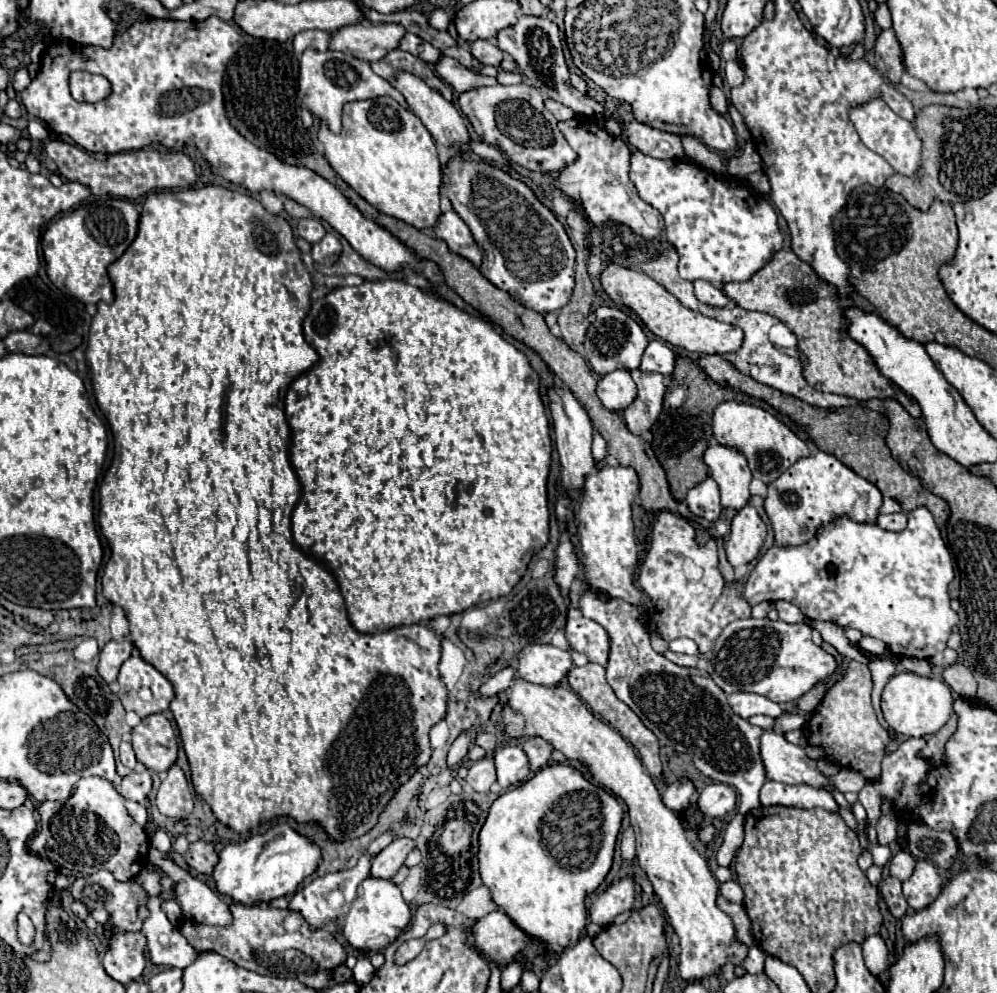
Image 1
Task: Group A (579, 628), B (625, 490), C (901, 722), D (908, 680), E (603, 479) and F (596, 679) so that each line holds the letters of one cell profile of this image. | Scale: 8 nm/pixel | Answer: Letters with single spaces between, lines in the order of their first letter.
A
B E
C D
F

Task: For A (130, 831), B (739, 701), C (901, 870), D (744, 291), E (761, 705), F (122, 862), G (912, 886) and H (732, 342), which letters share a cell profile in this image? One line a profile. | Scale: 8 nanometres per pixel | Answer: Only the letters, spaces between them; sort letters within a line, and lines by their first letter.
A F
B E
C
D
G
H

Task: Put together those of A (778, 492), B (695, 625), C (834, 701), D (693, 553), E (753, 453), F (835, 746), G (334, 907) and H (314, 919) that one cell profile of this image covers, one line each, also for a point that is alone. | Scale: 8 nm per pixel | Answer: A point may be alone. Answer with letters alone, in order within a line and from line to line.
A
B D
C F
E
G H

